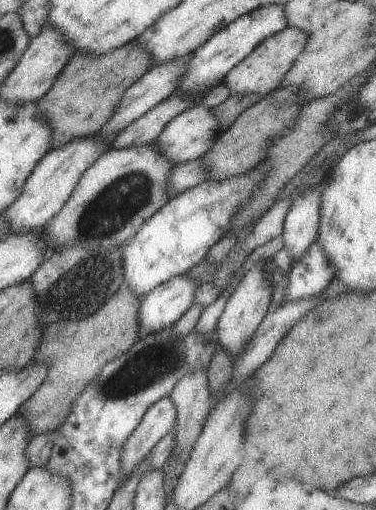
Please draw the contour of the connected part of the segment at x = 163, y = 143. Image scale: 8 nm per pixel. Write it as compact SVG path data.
M199 104L173 118L156 141L159 152L177 166L201 159L207 150L213 148L219 133L215 114Z

